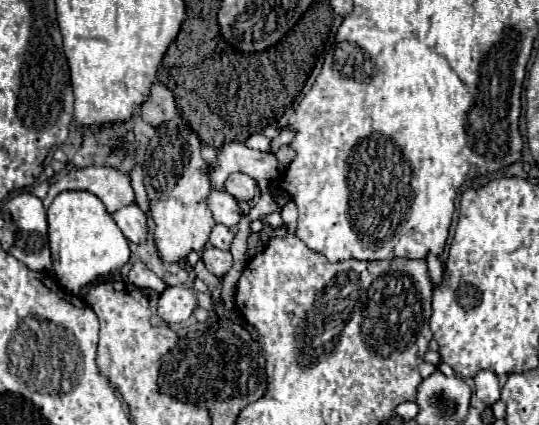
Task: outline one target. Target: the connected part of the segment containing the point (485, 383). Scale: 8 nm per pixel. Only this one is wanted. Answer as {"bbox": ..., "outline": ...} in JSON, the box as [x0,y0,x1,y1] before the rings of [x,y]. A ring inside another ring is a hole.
{"bbox":[474,370,500,406],"outline":[[[480,370],[474,376],[474,384],[476,384],[476,396],[492,406],[496,400],[500,400],[500,384],[498,384],[498,376],[490,370]]]}

